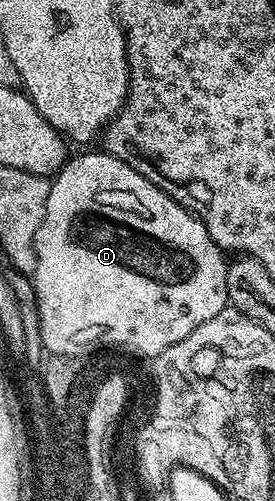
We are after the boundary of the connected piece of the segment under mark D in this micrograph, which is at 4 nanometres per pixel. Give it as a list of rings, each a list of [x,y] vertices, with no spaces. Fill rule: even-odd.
[[[97,151],[84,153],[81,157],[65,160],[64,168],[51,178],[50,199],[46,199],[46,215],[42,219],[42,227],[38,227],[36,236],[36,272],[34,284],[36,287],[36,302],[40,316],[40,334],[46,349],[61,349],[61,351],[75,351],[90,347],[90,342],[97,339],[117,341],[119,345],[139,347],[139,349],[165,349],[174,347],[174,343],[182,343],[194,327],[202,327],[206,319],[214,319],[218,311],[228,305],[226,291],[226,271],[228,261],[225,254],[216,246],[214,239],[210,239],[210,231],[198,220],[189,209],[184,209],[166,191],[154,187],[150,179],[138,175],[134,167],[122,163],[114,155]]]

